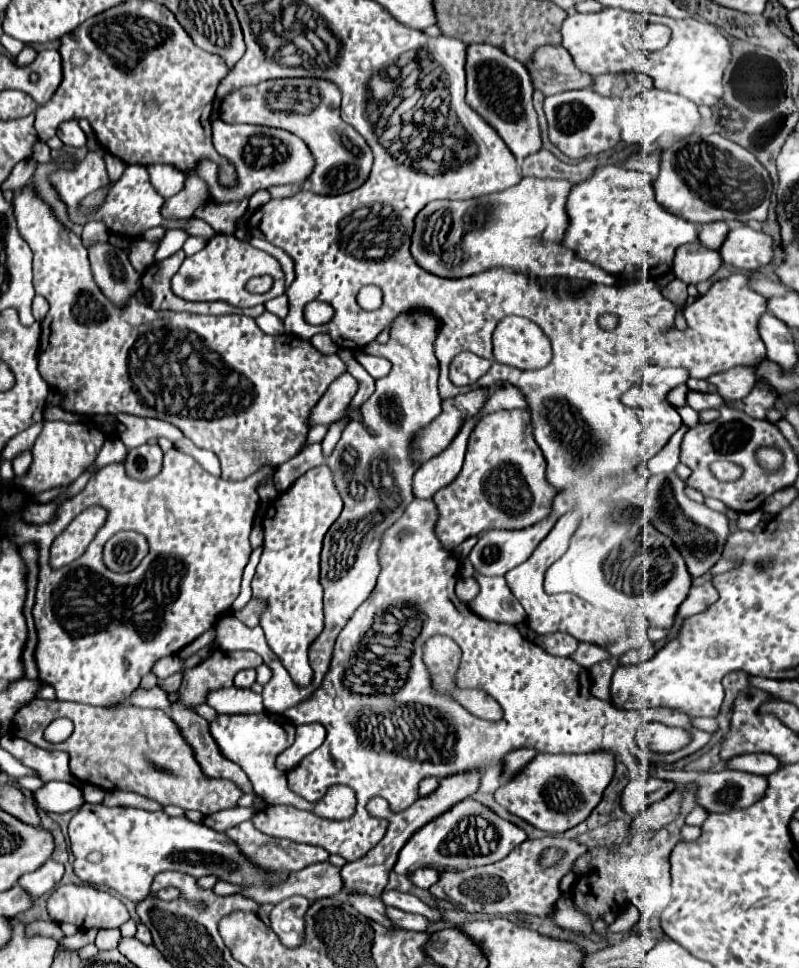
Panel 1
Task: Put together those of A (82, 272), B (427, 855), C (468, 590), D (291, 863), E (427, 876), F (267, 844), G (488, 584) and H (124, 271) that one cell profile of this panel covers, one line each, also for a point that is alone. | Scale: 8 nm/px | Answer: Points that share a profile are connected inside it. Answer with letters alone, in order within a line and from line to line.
A
B
C
D F
E
G
H

